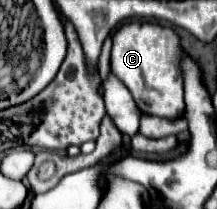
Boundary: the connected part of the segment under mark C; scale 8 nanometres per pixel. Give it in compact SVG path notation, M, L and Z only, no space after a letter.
M132 21L112 35L112 73L128 87L138 109L148 115L178 119L184 113L182 59L186 51L174 29Z

